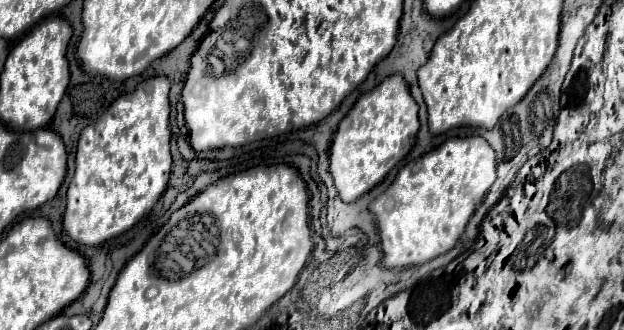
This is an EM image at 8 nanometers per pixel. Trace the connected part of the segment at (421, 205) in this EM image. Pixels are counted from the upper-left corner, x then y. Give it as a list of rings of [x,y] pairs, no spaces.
[[[456,137],[448,139],[434,151],[422,155],[416,161],[406,163],[392,185],[370,205],[370,211],[378,219],[380,229],[380,249],[384,253],[382,265],[384,267],[410,267],[410,265],[422,265],[446,251],[450,251],[460,235],[464,233],[464,227],[472,213],[480,207],[484,195],[492,187],[496,179],[496,153],[482,137]]]

